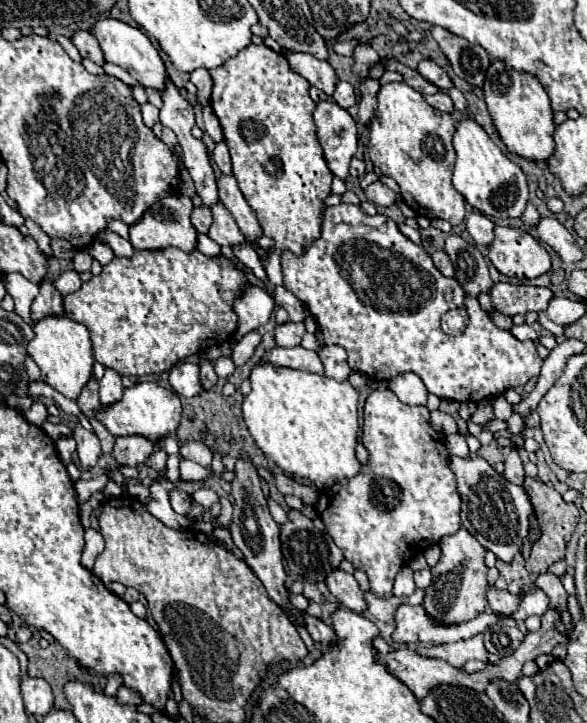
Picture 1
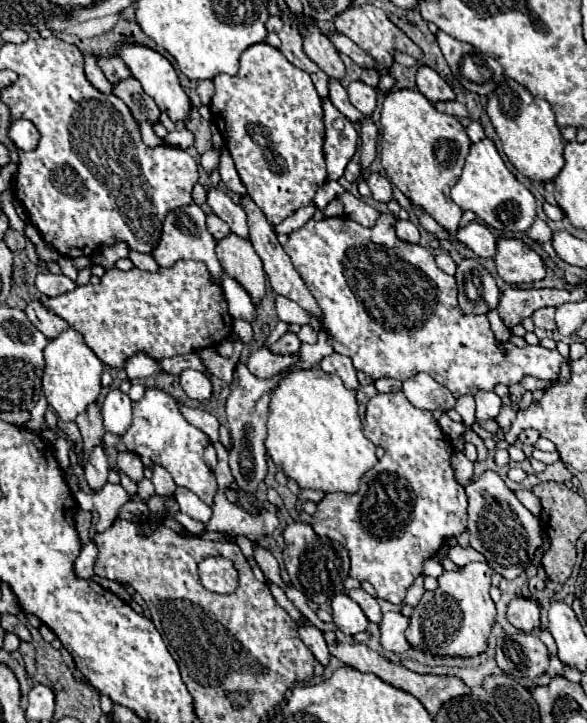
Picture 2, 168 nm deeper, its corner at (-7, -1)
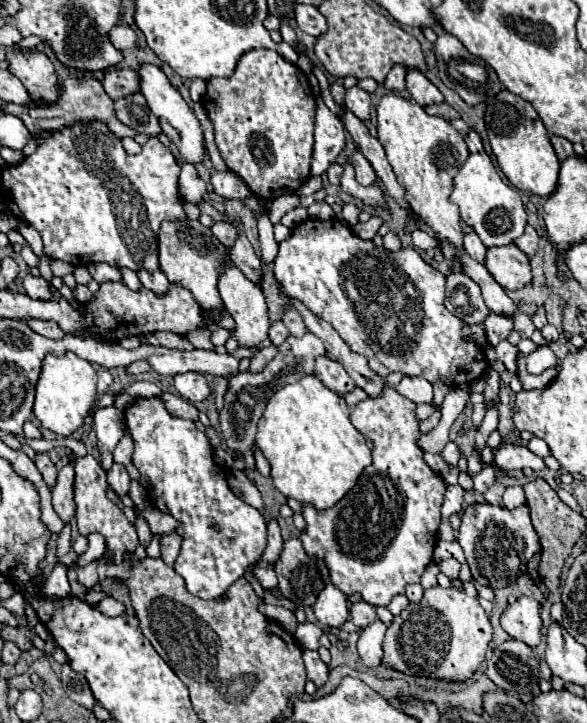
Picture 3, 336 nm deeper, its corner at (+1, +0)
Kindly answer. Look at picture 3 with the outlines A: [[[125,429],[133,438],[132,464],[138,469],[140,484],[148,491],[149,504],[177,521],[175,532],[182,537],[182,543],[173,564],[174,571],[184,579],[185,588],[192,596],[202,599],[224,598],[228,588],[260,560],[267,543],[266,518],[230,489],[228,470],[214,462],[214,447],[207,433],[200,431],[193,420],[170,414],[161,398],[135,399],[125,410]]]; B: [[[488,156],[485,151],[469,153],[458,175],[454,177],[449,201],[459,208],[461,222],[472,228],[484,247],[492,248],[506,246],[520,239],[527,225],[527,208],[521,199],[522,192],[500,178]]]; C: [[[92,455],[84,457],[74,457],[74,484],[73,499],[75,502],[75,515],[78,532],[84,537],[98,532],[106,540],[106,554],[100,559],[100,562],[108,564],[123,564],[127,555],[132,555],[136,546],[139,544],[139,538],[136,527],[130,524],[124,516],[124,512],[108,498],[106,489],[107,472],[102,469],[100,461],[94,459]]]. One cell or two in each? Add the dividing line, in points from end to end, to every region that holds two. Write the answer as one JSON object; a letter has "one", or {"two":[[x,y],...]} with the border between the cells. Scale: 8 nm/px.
{"A":"one","B":"one","C":"one"}

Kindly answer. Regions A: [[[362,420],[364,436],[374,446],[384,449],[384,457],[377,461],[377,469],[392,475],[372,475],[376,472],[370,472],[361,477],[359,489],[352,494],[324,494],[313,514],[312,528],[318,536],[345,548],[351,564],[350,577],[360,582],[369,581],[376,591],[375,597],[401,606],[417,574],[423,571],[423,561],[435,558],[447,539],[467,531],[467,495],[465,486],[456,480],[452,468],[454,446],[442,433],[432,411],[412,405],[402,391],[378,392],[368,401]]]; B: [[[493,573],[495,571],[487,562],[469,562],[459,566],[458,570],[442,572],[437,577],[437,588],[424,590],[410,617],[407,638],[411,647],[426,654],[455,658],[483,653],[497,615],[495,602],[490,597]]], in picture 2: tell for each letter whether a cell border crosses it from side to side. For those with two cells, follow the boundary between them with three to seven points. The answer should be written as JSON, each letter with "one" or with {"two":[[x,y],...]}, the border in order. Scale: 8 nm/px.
{"A":"one","B":"one"}

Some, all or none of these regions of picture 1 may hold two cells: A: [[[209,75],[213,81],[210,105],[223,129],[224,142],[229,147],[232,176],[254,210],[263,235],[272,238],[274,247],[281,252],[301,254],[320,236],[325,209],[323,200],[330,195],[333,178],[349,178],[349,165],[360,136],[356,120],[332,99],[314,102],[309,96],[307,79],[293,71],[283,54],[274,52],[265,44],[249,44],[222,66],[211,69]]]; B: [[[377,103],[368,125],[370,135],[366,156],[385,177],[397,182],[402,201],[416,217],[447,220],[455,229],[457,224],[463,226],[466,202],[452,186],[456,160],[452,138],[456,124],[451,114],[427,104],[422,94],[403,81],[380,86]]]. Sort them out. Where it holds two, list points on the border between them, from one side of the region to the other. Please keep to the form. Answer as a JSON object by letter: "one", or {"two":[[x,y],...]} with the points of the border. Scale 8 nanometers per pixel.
{"A":{"two":[[316,103],[312,111],[316,136],[324,161],[334,176]]},"B":"one"}

